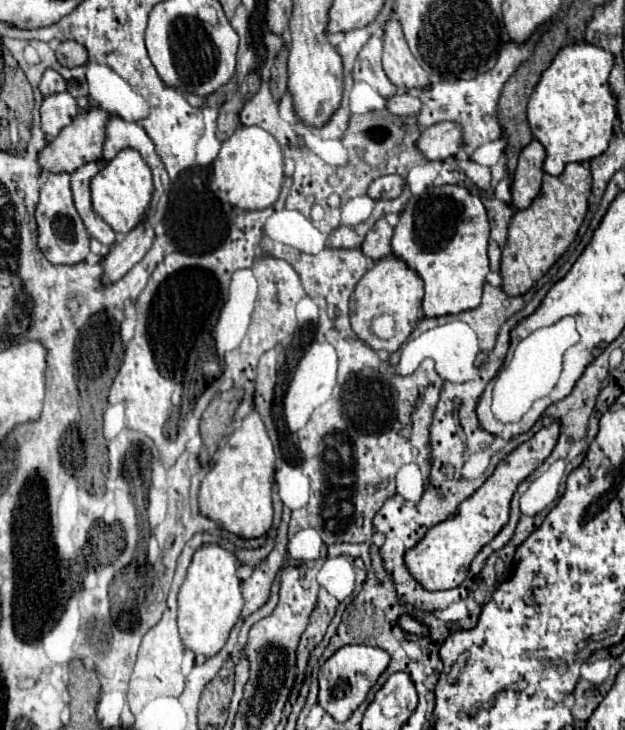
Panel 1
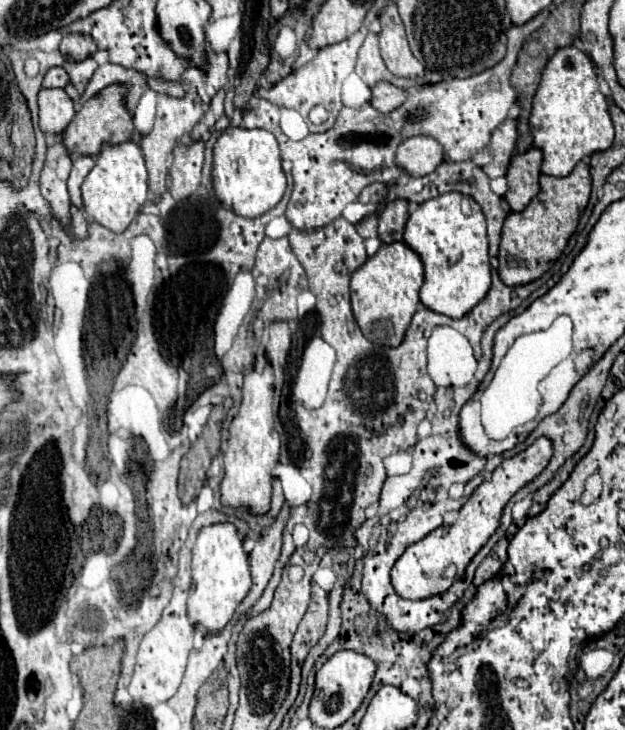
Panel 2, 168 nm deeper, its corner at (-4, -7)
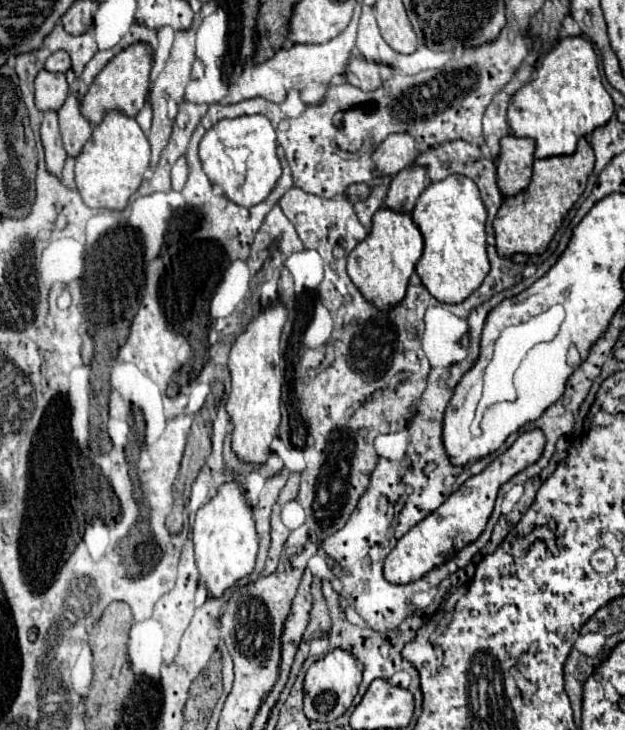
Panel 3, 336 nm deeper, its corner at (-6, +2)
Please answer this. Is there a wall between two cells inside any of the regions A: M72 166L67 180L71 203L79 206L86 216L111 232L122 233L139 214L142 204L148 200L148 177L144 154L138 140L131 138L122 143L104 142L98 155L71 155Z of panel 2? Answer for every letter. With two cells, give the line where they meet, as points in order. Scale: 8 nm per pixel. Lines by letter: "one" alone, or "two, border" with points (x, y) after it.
A: two, border (95, 157), (93, 165), (79, 187), (83, 208)

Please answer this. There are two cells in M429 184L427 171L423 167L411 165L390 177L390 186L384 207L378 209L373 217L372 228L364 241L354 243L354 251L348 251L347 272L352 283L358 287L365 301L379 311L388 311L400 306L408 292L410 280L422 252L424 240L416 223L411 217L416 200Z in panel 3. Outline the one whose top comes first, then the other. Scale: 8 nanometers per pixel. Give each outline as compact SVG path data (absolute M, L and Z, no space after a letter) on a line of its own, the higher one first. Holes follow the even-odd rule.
M411 165L407 169L402 169L397 175L390 177L384 207L411 214L416 200L424 192L427 184L427 171L423 167Z
M385 207L378 209L364 241L354 243L353 247L356 249L352 253L351 249L346 253L347 272L365 301L385 312L393 306L400 306L424 251L424 240L411 214Z

